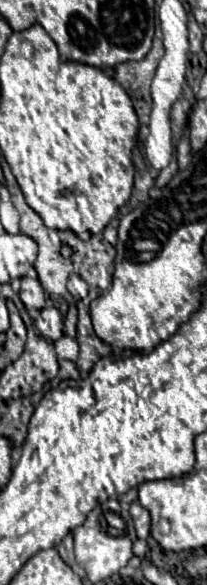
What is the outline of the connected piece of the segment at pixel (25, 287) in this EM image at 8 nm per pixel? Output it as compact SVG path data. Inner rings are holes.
M22 277L20 279L20 299L24 303L24 307L30 309L42 309L46 305L46 295L42 291L42 285L38 279L30 279L30 277Z

